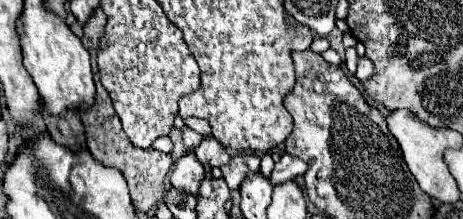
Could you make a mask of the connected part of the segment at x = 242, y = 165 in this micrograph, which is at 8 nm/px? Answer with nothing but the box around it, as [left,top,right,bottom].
[220,153,260,191]

